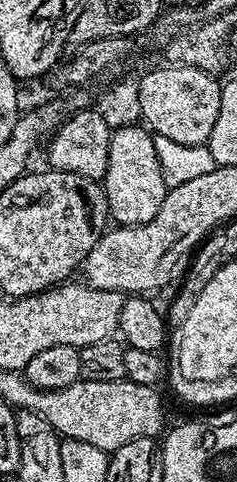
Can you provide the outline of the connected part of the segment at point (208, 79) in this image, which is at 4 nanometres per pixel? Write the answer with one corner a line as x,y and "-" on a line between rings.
159,65
139,75
140,118
152,134
166,136
174,144
202,146
214,132
220,107
219,81
211,73
198,67

